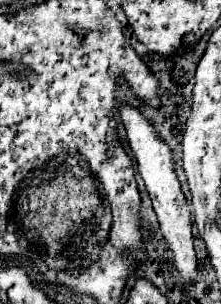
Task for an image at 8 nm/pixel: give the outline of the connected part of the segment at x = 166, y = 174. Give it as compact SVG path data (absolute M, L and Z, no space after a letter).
M121 103L119 115L121 115L121 123L123 123L125 131L127 131L129 147L133 151L135 159L137 159L139 173L141 173L141 177L145 181L147 193L149 193L153 209L157 213L163 239L169 243L169 247L175 253L175 267L179 269L179 273L185 279L193 279L195 271L197 271L197 257L195 257L195 251L193 251L191 213L189 213L189 207L187 207L187 199L185 199L185 195L181 191L181 183L177 179L177 173L175 173L175 161L173 161L171 147L157 135L157 131L151 125L151 121L137 107Z

